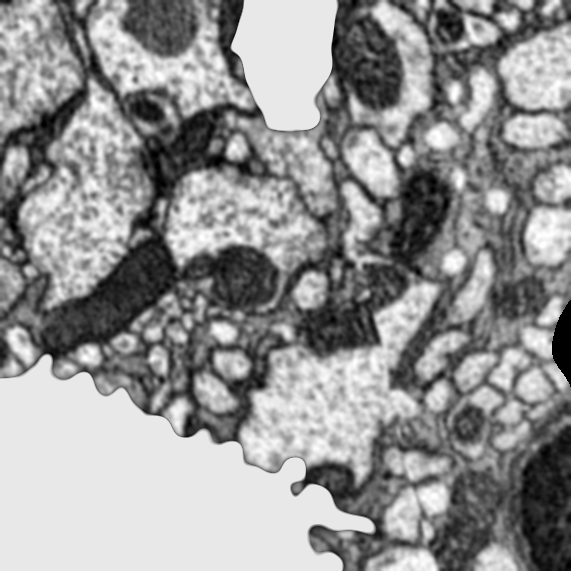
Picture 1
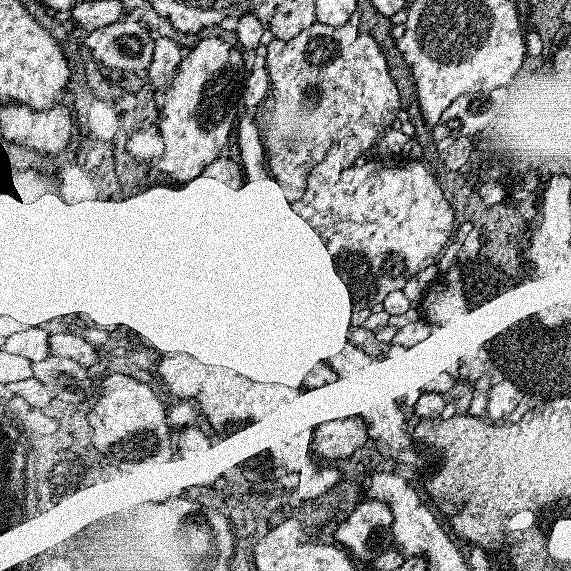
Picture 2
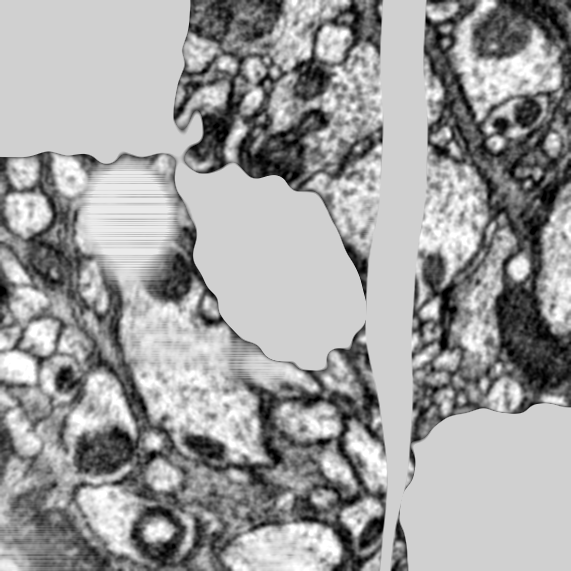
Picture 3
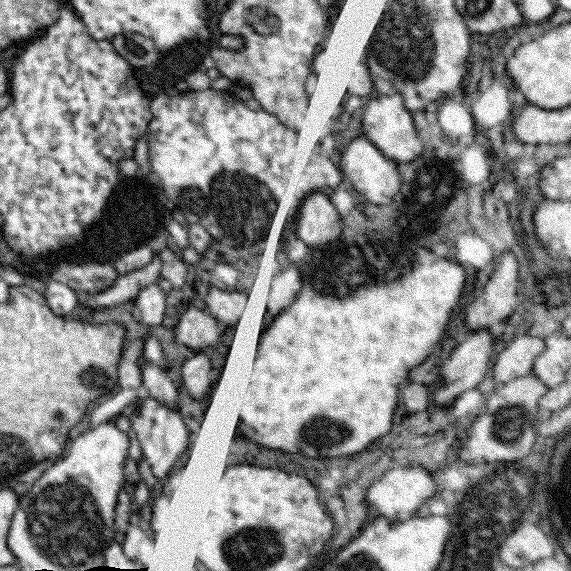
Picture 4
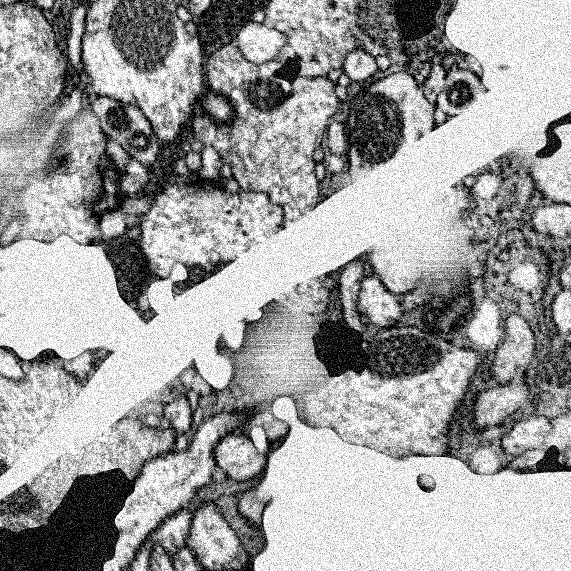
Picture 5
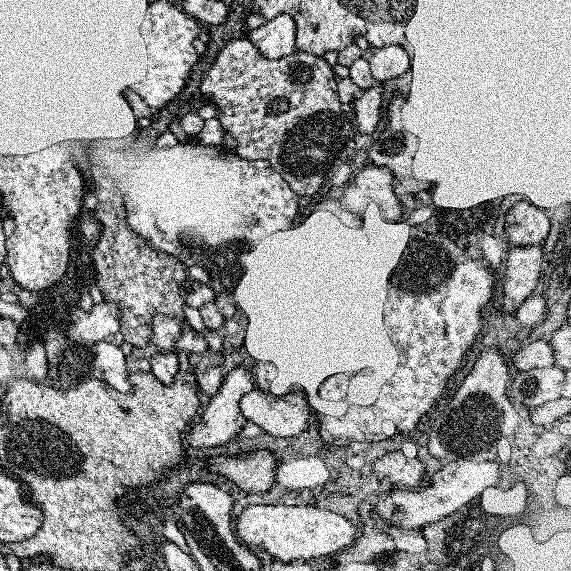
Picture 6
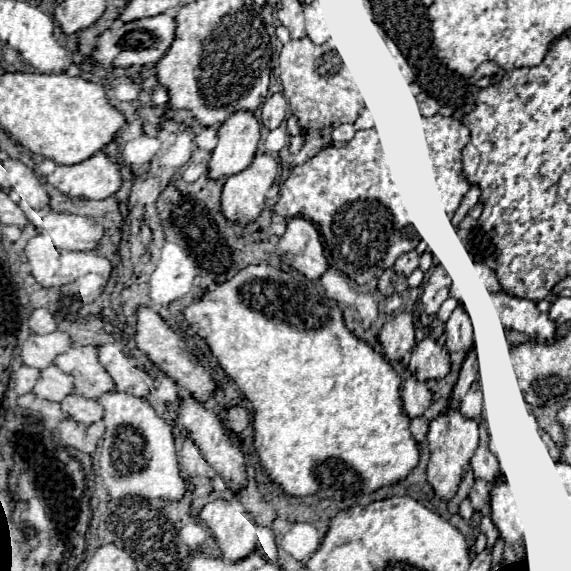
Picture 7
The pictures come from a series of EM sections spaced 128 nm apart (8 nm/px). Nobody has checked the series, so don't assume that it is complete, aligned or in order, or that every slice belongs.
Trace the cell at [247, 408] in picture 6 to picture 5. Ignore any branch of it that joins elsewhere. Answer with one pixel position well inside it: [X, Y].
[245, 460]

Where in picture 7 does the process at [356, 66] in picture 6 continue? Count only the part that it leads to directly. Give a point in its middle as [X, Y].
[273, 112]

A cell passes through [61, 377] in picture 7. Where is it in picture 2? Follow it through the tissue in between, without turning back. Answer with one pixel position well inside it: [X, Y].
[5, 367]

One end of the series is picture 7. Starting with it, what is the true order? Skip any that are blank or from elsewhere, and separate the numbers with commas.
7, 4, 1, 5, 2, 3, 6

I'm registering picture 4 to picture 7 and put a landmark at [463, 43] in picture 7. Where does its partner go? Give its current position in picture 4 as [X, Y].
[167, 17]

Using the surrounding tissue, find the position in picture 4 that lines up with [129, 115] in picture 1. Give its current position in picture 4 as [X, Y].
[104, 42]

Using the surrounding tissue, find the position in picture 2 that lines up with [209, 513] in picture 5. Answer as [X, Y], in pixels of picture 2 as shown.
[374, 486]

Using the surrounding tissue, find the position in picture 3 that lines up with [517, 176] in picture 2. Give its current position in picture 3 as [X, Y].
[550, 184]

